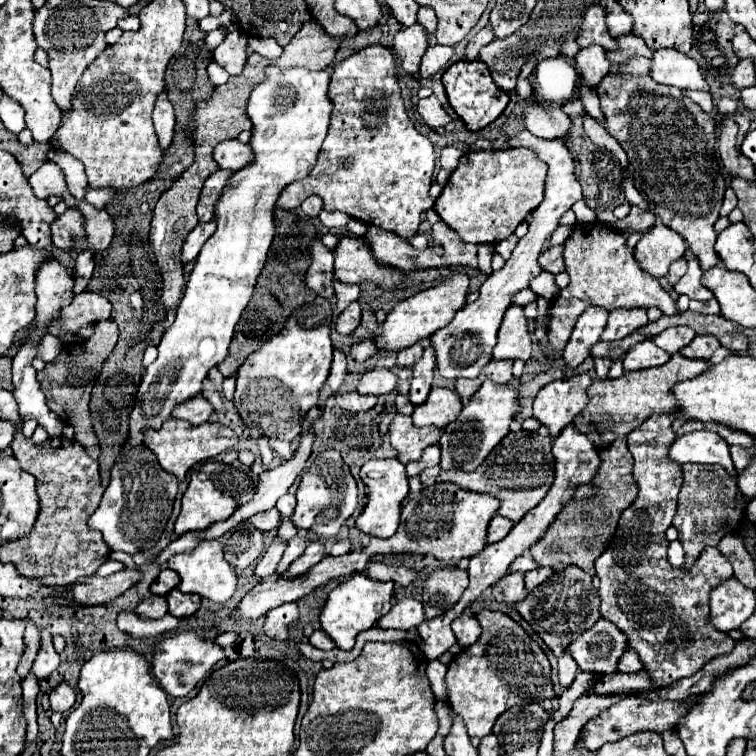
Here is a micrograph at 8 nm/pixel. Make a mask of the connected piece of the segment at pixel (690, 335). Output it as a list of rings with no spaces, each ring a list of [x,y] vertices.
[[[676,326],[676,328],[668,328],[662,334],[658,334],[654,338],[654,342],[666,350],[668,354],[676,354],[680,352],[684,346],[688,346],[694,340],[694,330],[690,326]]]

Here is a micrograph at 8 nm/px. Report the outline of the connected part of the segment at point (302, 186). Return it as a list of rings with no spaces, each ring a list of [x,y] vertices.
[[[370,44],[364,50],[342,60],[334,66],[328,98],[332,100],[334,110],[330,116],[328,136],[318,154],[318,162],[304,180],[292,182],[282,190],[276,206],[294,210],[302,204],[304,198],[316,194],[324,200],[324,210],[328,212],[340,210],[350,218],[358,218],[368,226],[378,226],[382,230],[394,232],[400,238],[414,236],[418,232],[422,214],[434,206],[428,190],[432,186],[436,156],[432,142],[414,128],[406,114],[406,106],[400,96],[394,54],[382,44]]]

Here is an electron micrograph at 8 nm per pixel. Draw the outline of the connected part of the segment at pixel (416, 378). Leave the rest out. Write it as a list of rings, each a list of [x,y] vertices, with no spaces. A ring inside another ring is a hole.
[[[426,346],[424,356],[412,368],[414,376],[412,376],[408,400],[414,406],[424,404],[424,400],[428,398],[428,392],[430,392],[430,386],[432,386],[432,378],[434,378],[434,368],[436,368],[436,364],[434,364],[434,356],[432,356],[432,348]]]

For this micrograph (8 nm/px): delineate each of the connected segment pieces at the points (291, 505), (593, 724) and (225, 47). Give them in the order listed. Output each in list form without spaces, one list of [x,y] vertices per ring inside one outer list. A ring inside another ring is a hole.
[[[290,492],[284,494],[284,496],[278,500],[276,508],[278,508],[278,512],[282,514],[282,518],[290,518],[290,516],[294,514],[294,508],[296,508],[296,496],[290,494]]]
[[[626,696],[620,702],[616,702],[614,706],[610,706],[608,710],[604,710],[602,714],[598,714],[596,718],[592,718],[584,730],[582,730],[582,742],[584,748],[594,752],[600,750],[606,742],[616,742],[622,740],[634,732],[642,732],[642,730],[652,730],[652,732],[666,732],[672,730],[676,726],[676,720],[680,720],[680,716],[684,716],[684,712],[688,712],[688,704],[684,702],[652,702],[652,700],[644,700],[638,696]]]
[[[232,32],[226,36],[226,40],[214,48],[214,62],[220,64],[228,74],[238,76],[246,64],[246,36],[242,32]]]

